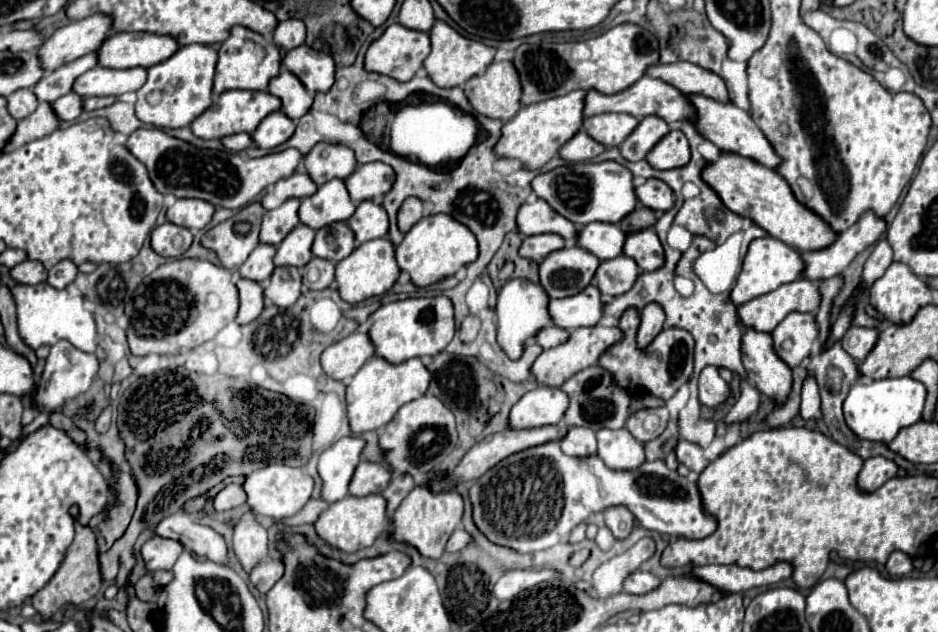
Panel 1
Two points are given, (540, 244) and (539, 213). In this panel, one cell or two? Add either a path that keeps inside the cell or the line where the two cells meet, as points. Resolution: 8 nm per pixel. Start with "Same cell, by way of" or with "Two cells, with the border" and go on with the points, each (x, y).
Two cells, with the border (524, 236), (539, 234), (556, 234), (560, 237), (563, 237), (569, 244)

